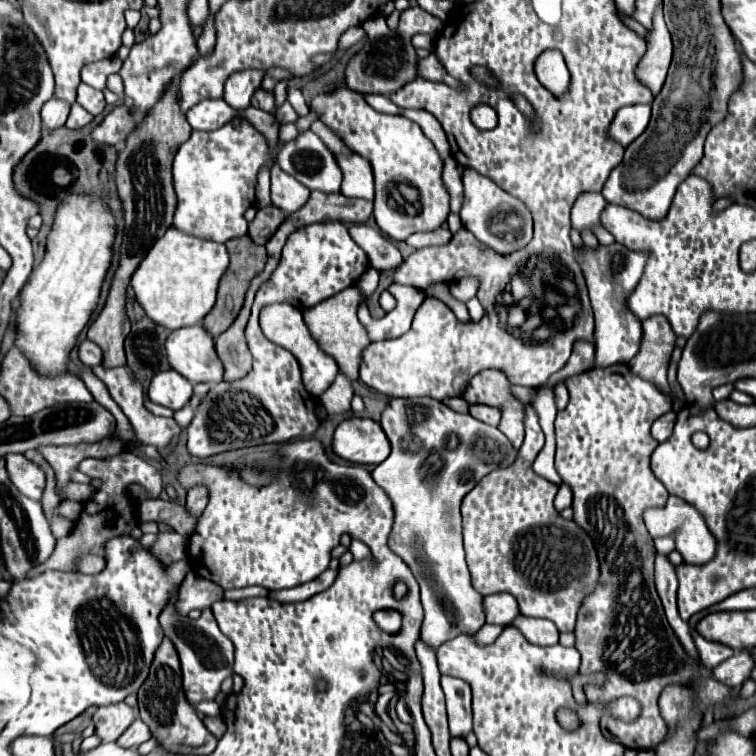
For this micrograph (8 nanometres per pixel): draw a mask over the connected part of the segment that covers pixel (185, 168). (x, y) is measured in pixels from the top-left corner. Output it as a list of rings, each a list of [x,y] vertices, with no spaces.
[[[232,119],[218,131],[192,131],[192,137],[178,149],[174,157],[174,189],[178,197],[178,207],[174,213],[174,229],[180,229],[188,235],[198,235],[198,239],[210,239],[216,243],[226,243],[228,239],[242,237],[248,231],[248,223],[244,219],[244,211],[256,203],[254,187],[256,175],[262,165],[272,165],[276,161],[276,153],[282,143],[276,145],[272,157],[268,155],[268,141],[266,137],[256,131],[246,119]]]

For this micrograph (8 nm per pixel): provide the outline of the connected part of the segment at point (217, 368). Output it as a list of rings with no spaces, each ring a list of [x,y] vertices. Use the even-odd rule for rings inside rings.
[[[202,323],[172,331],[166,339],[168,363],[174,371],[194,383],[220,383],[222,363],[214,349],[214,339]]]

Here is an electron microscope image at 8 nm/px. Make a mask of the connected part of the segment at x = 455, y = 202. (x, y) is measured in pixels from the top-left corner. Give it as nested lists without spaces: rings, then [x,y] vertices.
[[[448,157],[444,161],[444,171],[442,171],[442,181],[450,193],[450,211],[452,213],[460,213],[462,207],[462,199],[464,199],[464,191],[462,191],[462,171],[464,167],[454,161],[452,157]]]

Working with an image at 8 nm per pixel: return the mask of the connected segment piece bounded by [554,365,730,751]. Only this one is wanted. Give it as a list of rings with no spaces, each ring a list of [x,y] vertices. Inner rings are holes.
[[[610,365],[610,367],[592,367],[580,375],[572,375],[566,379],[566,389],[570,393],[568,407],[556,415],[554,431],[556,431],[556,467],[564,483],[572,487],[574,493],[574,521],[594,539],[594,547],[598,547],[600,561],[600,581],[594,593],[590,593],[578,611],[578,623],[574,629],[576,649],[582,655],[580,673],[604,673],[606,681],[602,685],[586,685],[584,693],[590,701],[612,701],[622,695],[632,695],[642,703],[642,715],[636,723],[626,725],[618,723],[612,717],[602,717],[600,729],[608,731],[614,741],[620,741],[628,749],[654,749],[666,737],[666,723],[658,711],[658,697],[662,687],[668,683],[682,683],[686,679],[700,679],[698,689],[698,711],[712,703],[726,703],[730,699],[730,687],[712,679],[712,671],[696,665],[682,645],[678,643],[674,631],[666,623],[666,615],[662,611],[660,597],[654,587],[654,539],[644,527],[642,511],[648,507],[664,505],[668,499],[668,491],[662,481],[650,469],[650,455],[656,449],[656,439],[650,435],[652,423],[672,409],[670,399],[656,389],[652,383],[640,379],[630,371],[628,365]]]

